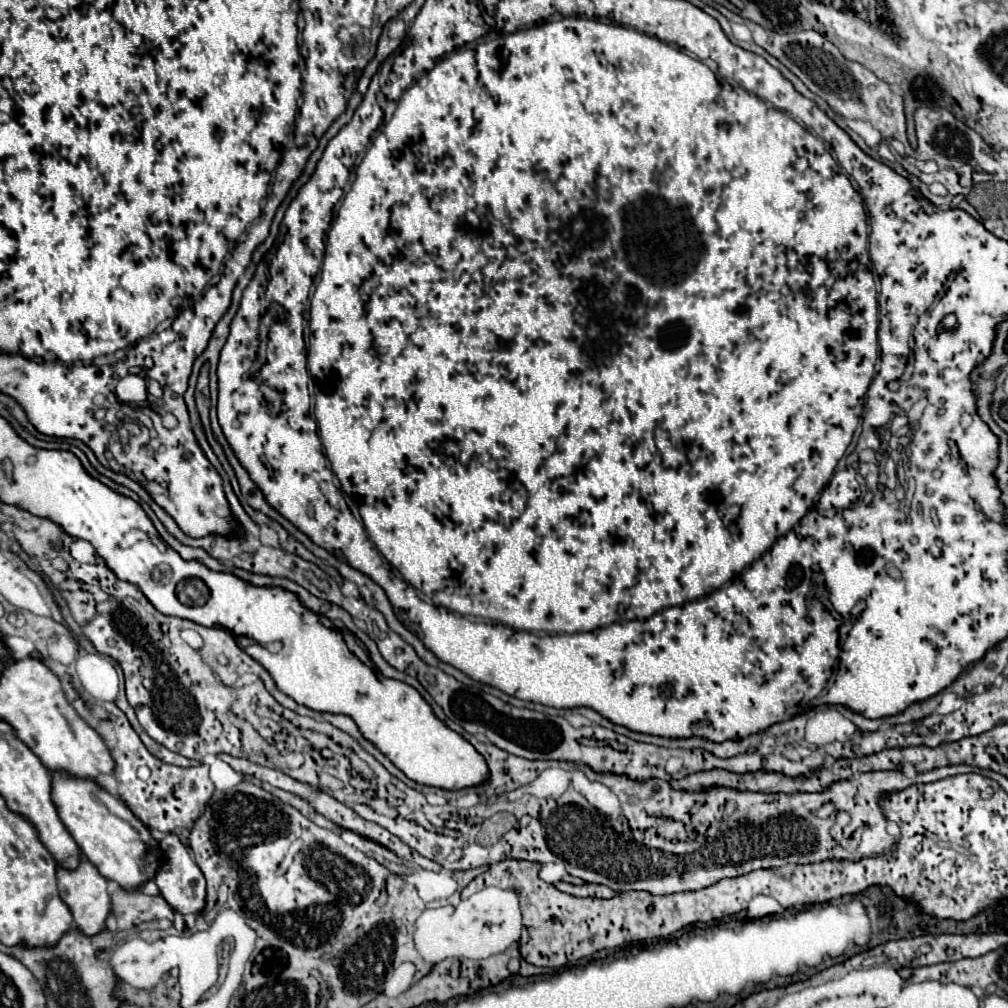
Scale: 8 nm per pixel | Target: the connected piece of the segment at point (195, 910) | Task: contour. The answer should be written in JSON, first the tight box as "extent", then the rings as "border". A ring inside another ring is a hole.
{"extent":[154,834,206,916],"border":[[[168,834],[160,842],[160,848],[166,854],[166,864],[156,872],[156,878],[154,878],[160,888],[160,896],[170,904],[170,908],[176,914],[182,914],[182,916],[202,914],[206,908],[206,880],[200,868],[196,866],[196,862],[192,860],[188,846],[184,846],[176,834]]]}

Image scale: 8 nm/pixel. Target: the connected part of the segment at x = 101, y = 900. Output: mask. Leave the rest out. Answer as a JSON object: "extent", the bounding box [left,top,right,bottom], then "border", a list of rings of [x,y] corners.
{"extent":[58,858,112,936],"border":[[[82,858],[80,866],[72,872],[58,868],[58,892],[60,898],[66,902],[66,906],[70,908],[78,930],[82,930],[86,936],[96,936],[106,928],[108,914],[112,912],[112,902],[106,892],[106,878],[100,876],[100,872],[86,858]]]}

